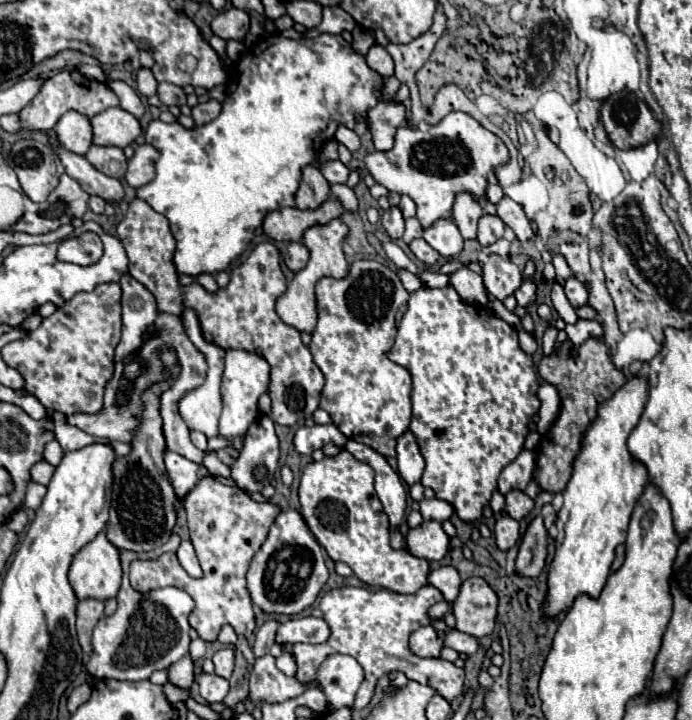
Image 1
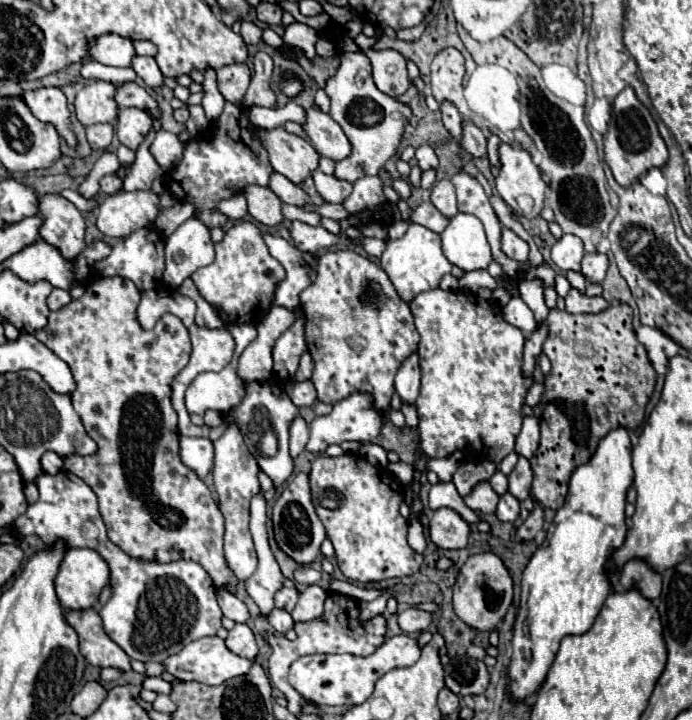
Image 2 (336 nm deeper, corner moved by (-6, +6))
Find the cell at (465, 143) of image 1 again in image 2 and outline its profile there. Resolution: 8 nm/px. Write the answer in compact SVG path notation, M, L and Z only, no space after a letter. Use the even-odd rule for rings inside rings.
M309 108L307 110L307 122L303 126L311 138L313 148L327 158L333 158L335 162L345 160L353 146L349 142L349 138L345 136L345 132L341 130L341 126L325 112Z

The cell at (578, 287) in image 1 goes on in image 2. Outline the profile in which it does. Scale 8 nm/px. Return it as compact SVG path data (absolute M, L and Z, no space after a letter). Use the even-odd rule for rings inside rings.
M585 254L581 262L581 274L593 282L601 284L607 272L607 256L605 254Z

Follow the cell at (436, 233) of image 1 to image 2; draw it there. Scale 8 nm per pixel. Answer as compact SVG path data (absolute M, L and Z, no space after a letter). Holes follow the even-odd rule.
M439 180L433 186L433 190L431 190L431 202L447 218L453 218L459 212L457 210L457 200L455 200L455 188L453 188L451 180Z

